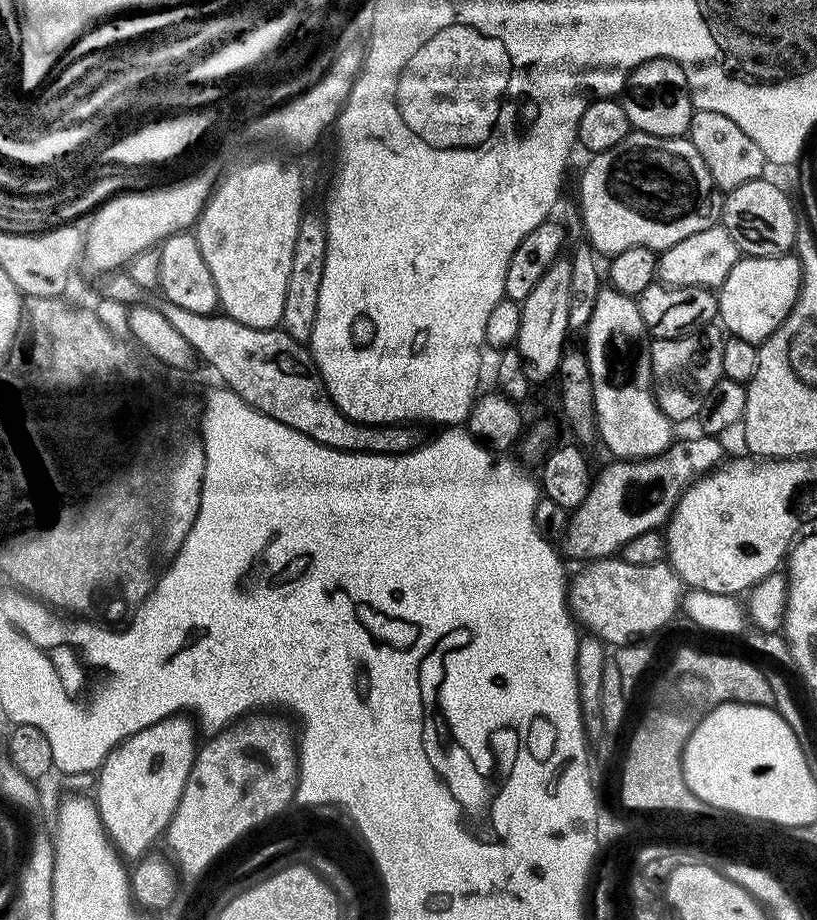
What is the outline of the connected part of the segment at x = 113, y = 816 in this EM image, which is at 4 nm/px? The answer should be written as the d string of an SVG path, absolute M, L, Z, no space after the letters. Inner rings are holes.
M187 715L171 716L121 740L100 765L94 803L100 809L104 831L121 857L135 862L149 855L153 851L152 843L167 833L178 798L182 798L186 778L196 760L196 736L197 725Z

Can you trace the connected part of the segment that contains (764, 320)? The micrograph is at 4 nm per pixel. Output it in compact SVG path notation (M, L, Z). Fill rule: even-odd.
M795 255L742 258L734 266L734 270L730 270L726 282L718 289L719 323L731 335L759 345L770 334L774 334L778 326L782 326L799 293L800 262Z

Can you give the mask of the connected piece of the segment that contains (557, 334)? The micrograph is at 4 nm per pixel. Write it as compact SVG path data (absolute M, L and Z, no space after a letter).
M561 258L552 263L542 274L542 279L534 290L520 304L520 325L514 346L519 349L524 359L525 370L532 382L548 380L560 371L560 360L564 357L570 329L570 270L572 261Z

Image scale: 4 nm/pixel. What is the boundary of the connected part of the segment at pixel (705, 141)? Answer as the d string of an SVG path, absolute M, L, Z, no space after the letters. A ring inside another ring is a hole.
M714 110L693 111L686 136L691 140L694 150L702 154L702 162L706 162L706 170L710 170L717 189L725 193L733 192L738 186L759 180L765 175L766 161L762 150L758 150L758 142L754 142L754 138L750 138L742 126L730 122L726 114L714 114Z

